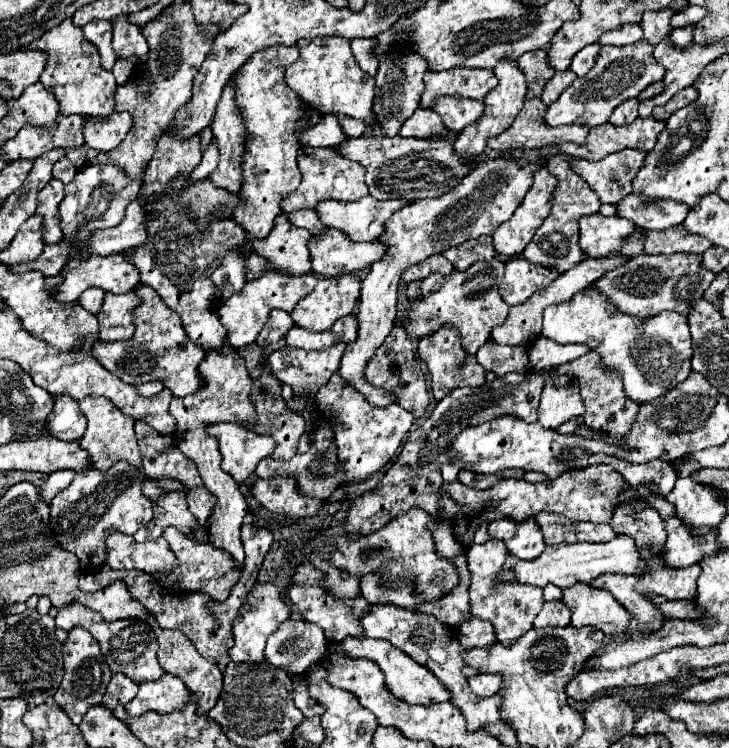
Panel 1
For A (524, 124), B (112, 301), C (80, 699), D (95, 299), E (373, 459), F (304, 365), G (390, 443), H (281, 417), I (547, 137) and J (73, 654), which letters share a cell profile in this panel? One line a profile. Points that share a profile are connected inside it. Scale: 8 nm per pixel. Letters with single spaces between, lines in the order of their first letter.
A I
B
C J
D
E G
F
H

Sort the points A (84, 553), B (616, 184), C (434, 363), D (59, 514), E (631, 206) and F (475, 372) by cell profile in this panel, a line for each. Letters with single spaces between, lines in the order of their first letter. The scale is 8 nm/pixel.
A D
B
C F
E

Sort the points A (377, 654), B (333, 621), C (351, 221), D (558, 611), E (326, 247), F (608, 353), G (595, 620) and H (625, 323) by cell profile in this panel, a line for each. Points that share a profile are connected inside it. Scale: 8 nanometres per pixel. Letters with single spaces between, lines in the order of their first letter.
A
B
C
D
E
F H
G

